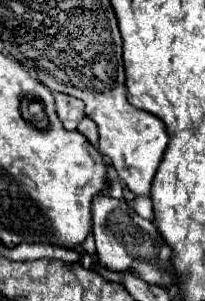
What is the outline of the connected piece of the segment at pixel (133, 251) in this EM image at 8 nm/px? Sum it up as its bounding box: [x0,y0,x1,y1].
[93,193,173,285]

